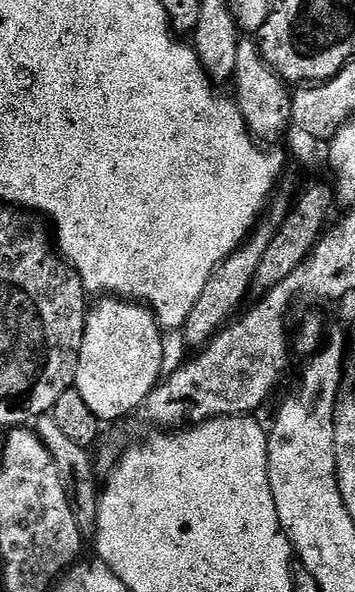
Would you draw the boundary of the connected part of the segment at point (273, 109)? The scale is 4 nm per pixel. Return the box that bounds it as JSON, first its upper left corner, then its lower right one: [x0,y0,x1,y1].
[231,36,292,144]

